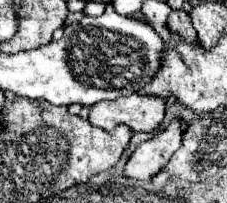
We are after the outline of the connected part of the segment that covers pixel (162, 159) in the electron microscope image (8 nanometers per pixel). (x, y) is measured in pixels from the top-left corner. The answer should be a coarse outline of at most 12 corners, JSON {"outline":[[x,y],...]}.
{"outline":[[174,120],[142,142],[124,166],[124,176],[148,180],[182,142]]}

